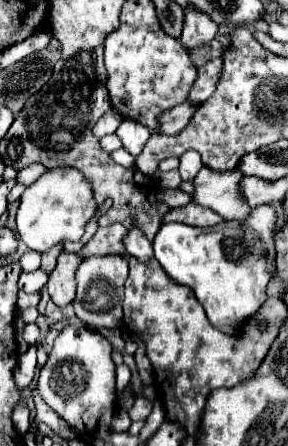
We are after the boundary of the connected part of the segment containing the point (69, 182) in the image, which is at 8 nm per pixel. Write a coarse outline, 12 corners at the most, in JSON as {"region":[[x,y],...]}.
{"region":[[47,170],[17,210],[35,252],[79,240],[97,204],[79,170]]}

